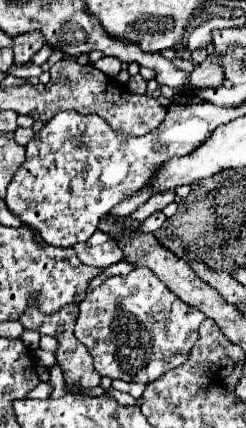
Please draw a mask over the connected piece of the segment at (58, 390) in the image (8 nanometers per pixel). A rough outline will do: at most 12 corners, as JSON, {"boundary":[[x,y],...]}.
{"boundary":[[59,365],[50,368],[53,391],[50,397],[60,398],[67,393]]}

